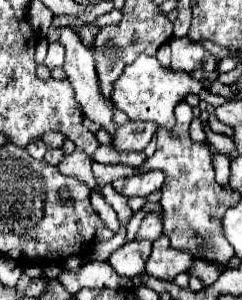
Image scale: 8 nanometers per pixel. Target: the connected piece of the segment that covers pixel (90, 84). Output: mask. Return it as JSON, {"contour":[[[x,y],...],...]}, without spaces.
{"contour":[[[64,27],[60,31],[60,39],[58,41],[62,41],[62,45],[66,47],[66,61],[64,61],[66,79],[72,83],[74,93],[76,93],[76,99],[82,105],[84,115],[88,119],[92,119],[94,123],[98,123],[102,129],[106,129],[110,135],[114,135],[116,129],[118,129],[118,123],[114,121],[114,105],[100,91],[100,83],[98,83],[98,73],[96,73],[96,65],[94,65],[92,51],[86,45],[82,45],[82,41],[78,39],[78,35],[70,27]]]}

